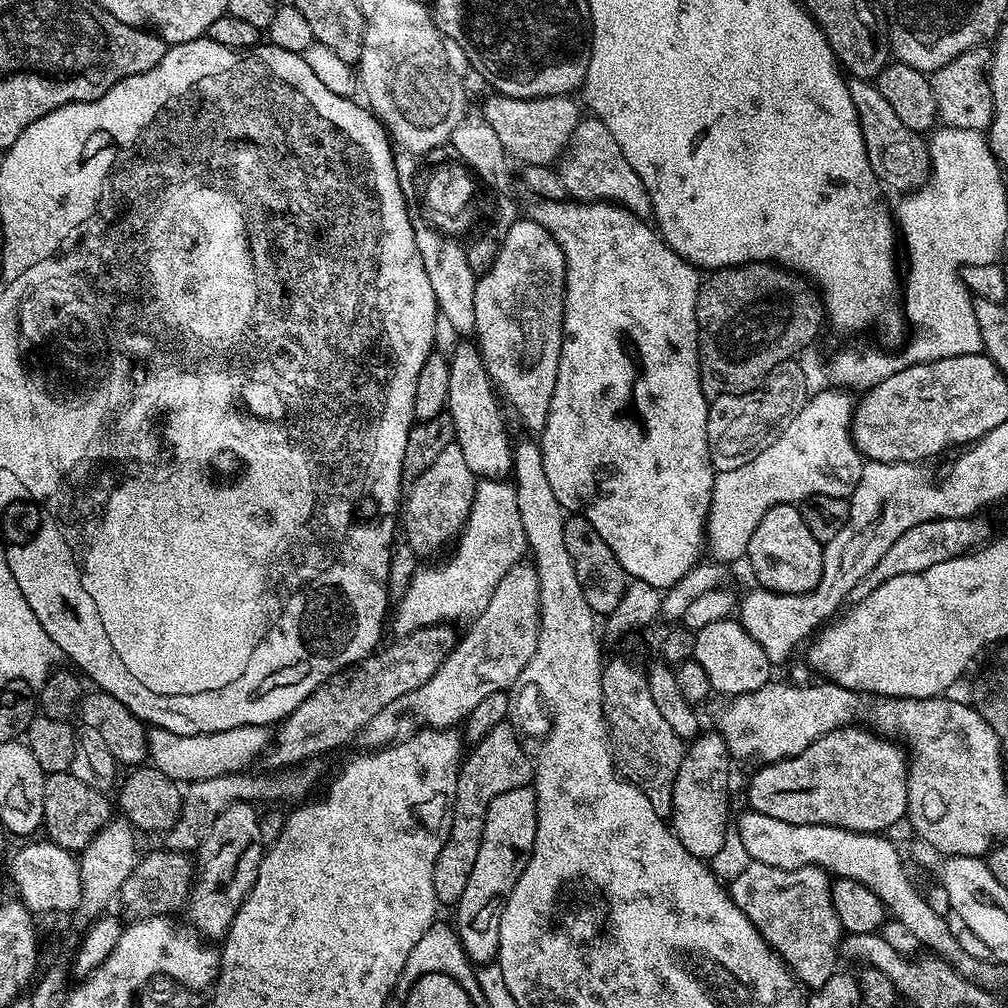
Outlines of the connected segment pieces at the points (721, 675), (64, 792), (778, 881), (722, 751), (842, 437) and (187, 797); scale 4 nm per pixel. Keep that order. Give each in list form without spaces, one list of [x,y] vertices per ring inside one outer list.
[[[729,618],[710,622],[710,626],[702,626],[695,629],[696,641],[691,659],[702,666],[706,678],[710,678],[710,686],[713,693],[721,692],[724,698],[750,694],[754,690],[762,690],[773,679],[774,666],[770,658],[766,658],[766,650],[746,634],[746,630],[740,624],[739,619]]]
[[[53,772],[44,782],[44,822],[43,831],[47,839],[53,844],[62,846],[66,851],[79,854],[85,846],[108,824],[114,816],[114,804],[108,801],[109,797],[103,792],[86,786],[74,778],[74,774],[67,772]]]
[[[751,862],[730,881],[734,906],[750,918],[777,956],[781,956],[793,976],[805,989],[822,987],[837,971],[842,929],[832,905],[832,880],[829,873],[813,864],[798,870],[778,870],[778,866]]]
[[[704,730],[687,745],[686,754],[674,778],[670,817],[672,833],[678,842],[682,842],[682,846],[686,846],[686,850],[690,850],[690,854],[705,862],[711,862],[714,854],[718,854],[722,842],[726,842],[726,833],[730,831],[728,764],[730,765],[728,747],[719,731]]]
[[[825,390],[809,395],[808,399],[804,402],[804,408],[798,410],[794,422],[790,422],[790,426],[786,426],[786,430],[782,430],[782,438],[778,438],[778,442],[770,442],[770,446],[766,446],[766,450],[762,450],[762,454],[758,454],[758,458],[746,462],[746,466],[738,466],[738,470],[726,470],[725,472],[715,473],[712,482],[712,497],[708,506],[708,522],[706,525],[706,548],[709,553],[712,551],[711,559],[713,561],[729,562],[728,560],[736,560],[739,556],[741,559],[747,553],[748,543],[750,542],[750,537],[754,535],[754,529],[758,527],[758,522],[762,522],[762,514],[766,514],[766,510],[770,510],[774,506],[778,506],[779,504],[796,504],[814,494],[830,494],[831,496],[843,496],[845,498],[851,497],[852,491],[858,486],[866,461],[852,440],[851,426],[854,400],[851,400],[848,396],[851,395],[844,390]]]
[[[308,762],[295,770],[276,770],[271,774],[264,774],[268,776],[248,776],[244,772],[231,772],[228,776],[191,781],[182,792],[184,805],[178,822],[166,833],[167,847],[173,852],[195,853],[208,831],[216,825],[218,814],[222,814],[222,810],[226,810],[226,806],[231,804],[257,802],[256,800],[303,801],[307,797],[304,795],[315,786],[316,779],[320,776],[319,770],[313,764],[315,763]]]

